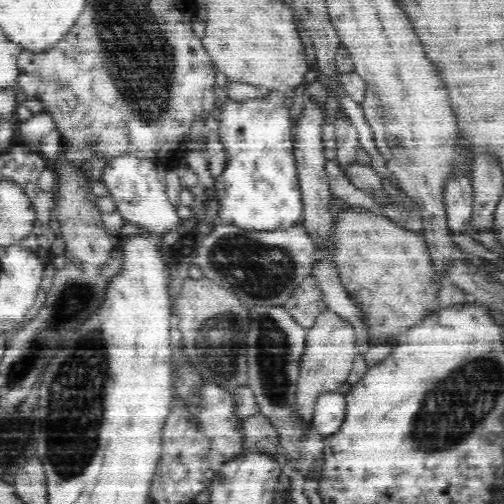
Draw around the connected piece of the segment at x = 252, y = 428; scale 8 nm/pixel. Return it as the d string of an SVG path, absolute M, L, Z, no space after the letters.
M262 413L246 418L240 429L246 439L243 442L245 448L258 445L275 453L275 448L278 446L276 429Z

